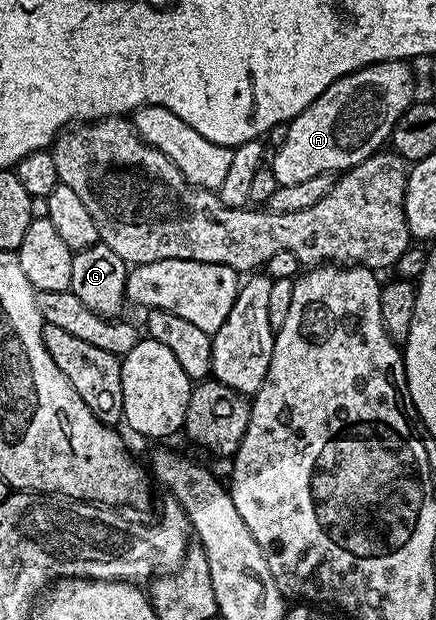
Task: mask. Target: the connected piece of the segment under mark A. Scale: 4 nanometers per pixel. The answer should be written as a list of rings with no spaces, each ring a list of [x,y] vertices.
[[[382,61],[361,67],[333,83],[315,100],[301,115],[297,115],[289,123],[288,138],[274,150],[275,158],[270,158],[269,168],[277,175],[277,183],[301,183],[305,179],[313,179],[313,175],[322,173],[338,174],[340,171],[352,169],[357,163],[369,159],[380,152],[388,144],[397,119],[416,100],[415,77],[411,74],[407,61]]]

